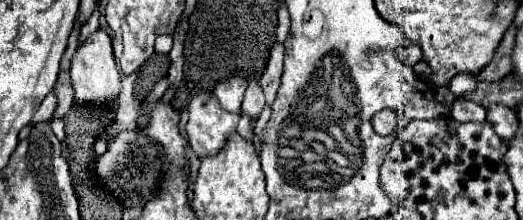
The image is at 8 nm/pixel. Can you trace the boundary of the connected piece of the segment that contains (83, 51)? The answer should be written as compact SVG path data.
M97 29L95 33L91 33L83 41L83 45L79 45L79 49L75 51L75 55L71 59L69 75L71 75L71 85L75 89L75 99L77 101L95 103L95 105L117 103L119 89L121 89L121 75L119 75L119 69L115 65L111 37L103 29Z

